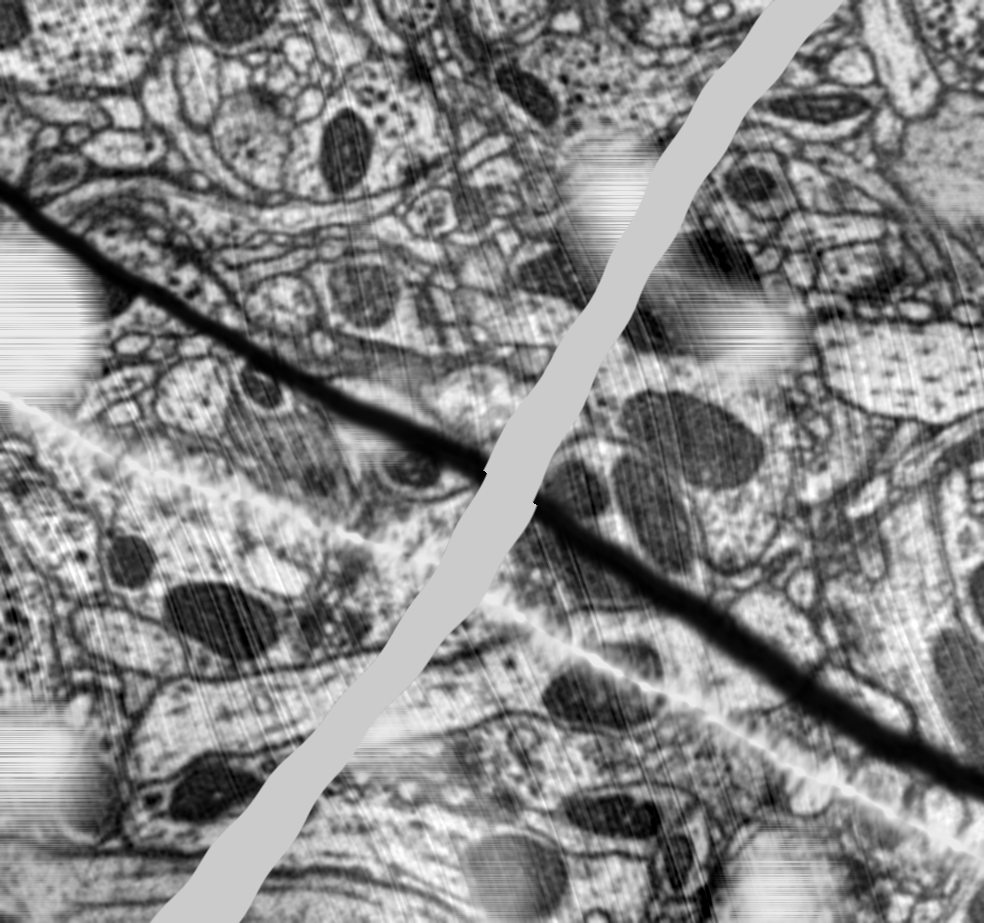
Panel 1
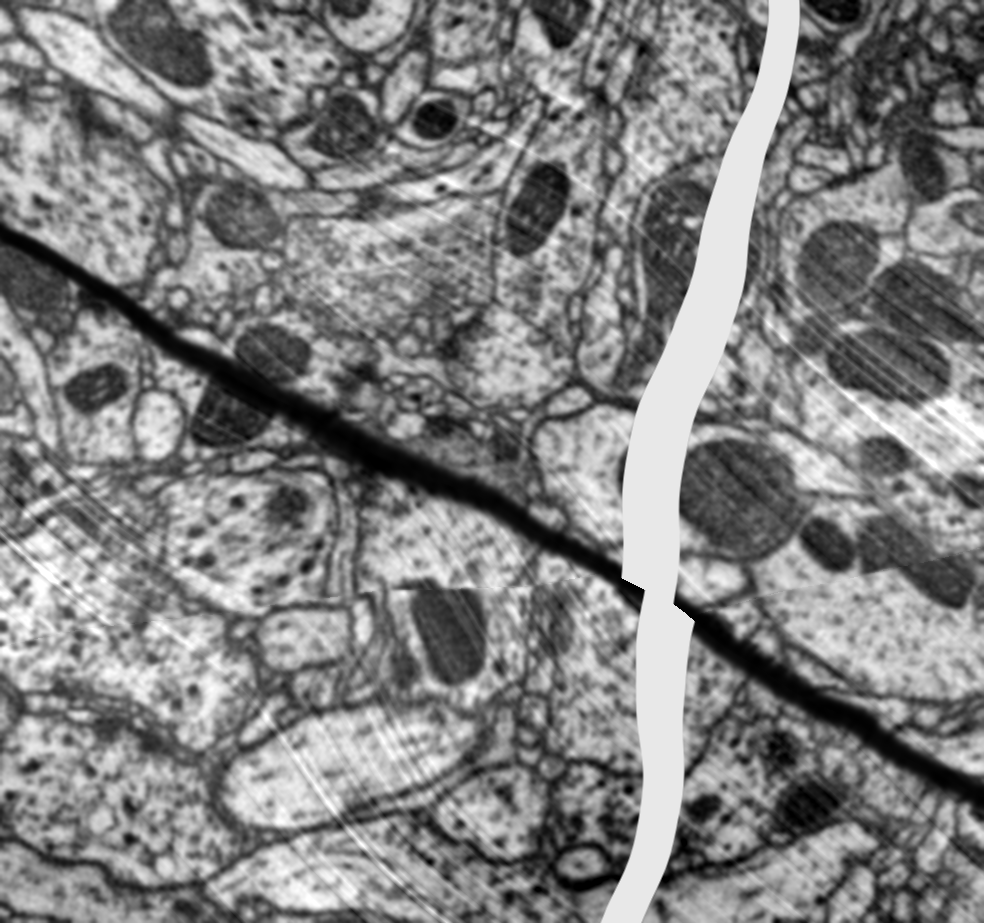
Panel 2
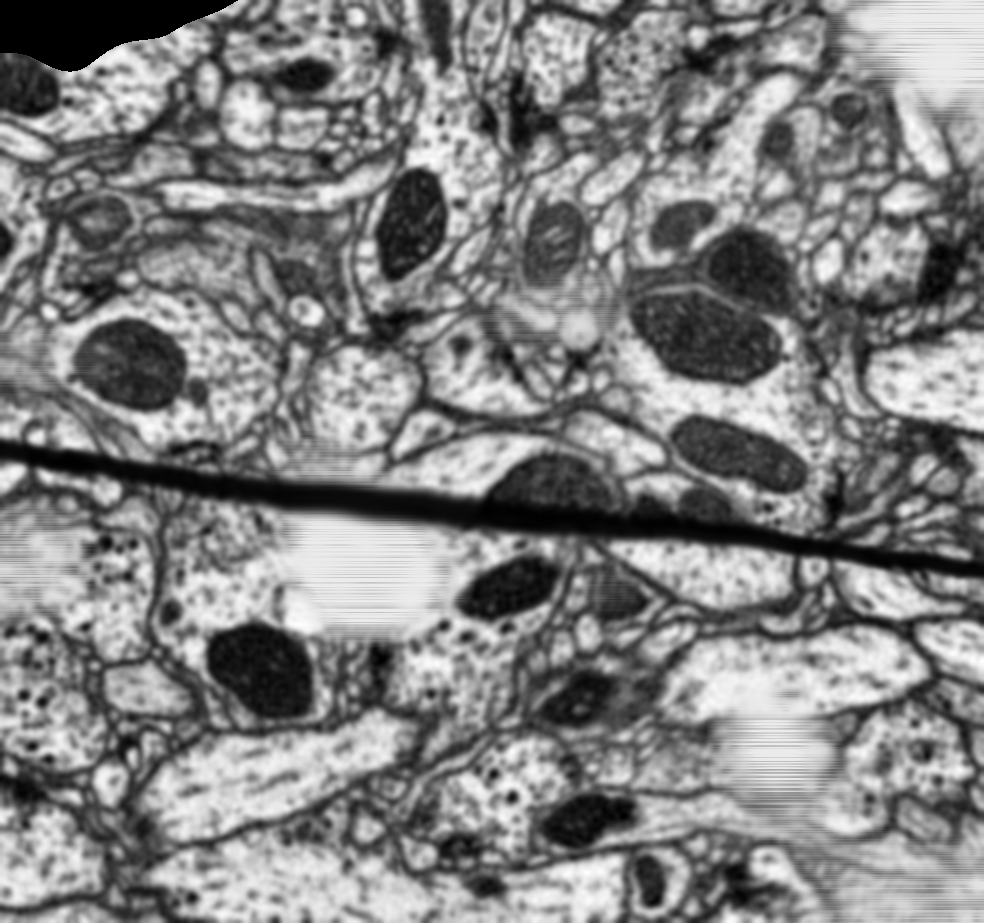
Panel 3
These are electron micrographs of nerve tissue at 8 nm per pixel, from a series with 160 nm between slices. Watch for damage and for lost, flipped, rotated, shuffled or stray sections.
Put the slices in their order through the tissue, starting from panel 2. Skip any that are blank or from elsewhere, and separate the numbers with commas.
2, 3, 1

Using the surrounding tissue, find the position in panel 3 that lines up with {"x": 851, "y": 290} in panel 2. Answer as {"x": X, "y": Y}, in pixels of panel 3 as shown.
{"x": 694, "y": 274}

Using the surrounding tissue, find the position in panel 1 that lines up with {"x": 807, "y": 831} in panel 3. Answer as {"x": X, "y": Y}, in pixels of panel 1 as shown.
{"x": 789, "y": 829}

